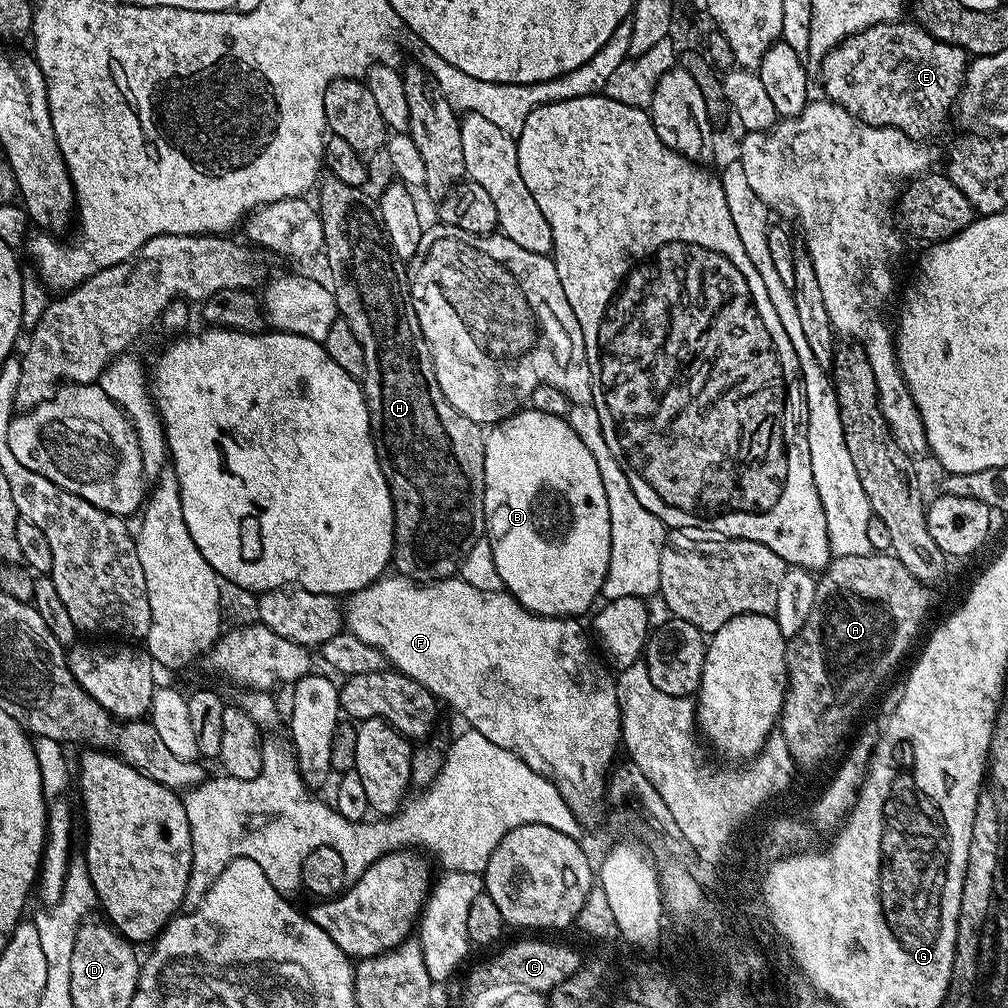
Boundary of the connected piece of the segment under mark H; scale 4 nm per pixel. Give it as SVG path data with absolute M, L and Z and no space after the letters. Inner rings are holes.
M328 174L319 181L318 211L322 218L322 230L324 231L323 251L328 252L328 268L332 271L332 281L330 287L332 295L336 298L336 311L346 322L350 322L350 330L354 330L354 338L362 342L362 354L364 355L364 375L362 377L362 387L364 397L368 403L368 413L370 414L370 430L372 431L372 441L376 457L380 463L380 475L386 482L390 490L392 499L392 559L395 571L401 576L407 576L409 580L417 582L431 582L434 580L446 580L457 575L460 563L470 554L470 549L474 547L474 542L478 542L485 535L484 530L484 467L486 466L486 450L484 449L485 429L481 425L470 422L442 394L438 386L436 377L438 368L434 363L431 348L428 346L428 338L424 335L424 328L420 324L420 317L416 311L415 304L412 303L412 294L408 290L408 268L405 261L397 256L392 248L390 238L384 229L384 219L380 213L379 203L367 196L364 188L346 186L346 182L338 182Z

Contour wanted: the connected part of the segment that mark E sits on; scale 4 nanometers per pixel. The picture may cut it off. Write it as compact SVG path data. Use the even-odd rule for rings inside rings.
M897 18L891 22L875 24L869 28L863 28L861 32L855 32L852 36L848 36L841 44L836 45L825 54L824 59L819 61L820 76L824 79L823 95L831 100L833 104L842 106L849 112L851 116L856 117L861 124L873 124L879 128L897 128L902 130L906 135L911 136L914 140L923 141L924 136L928 136L931 132L936 132L944 124L944 119L948 116L948 111L953 111L956 103L956 97L960 94L960 85L964 83L964 73L968 71L970 57L963 48L959 48L957 44L947 44L938 38L934 38L915 22L907 24L904 18Z

